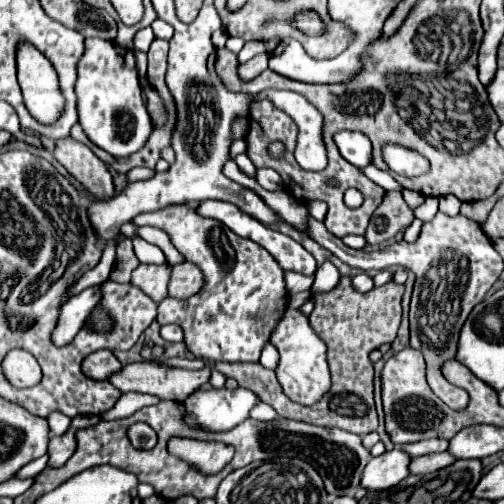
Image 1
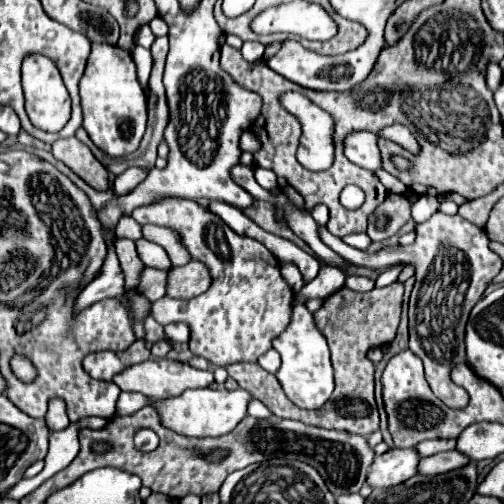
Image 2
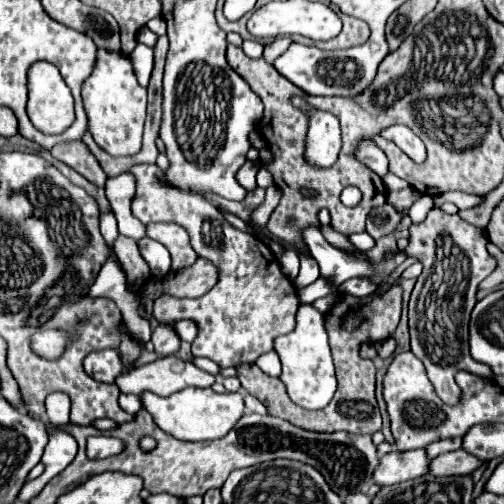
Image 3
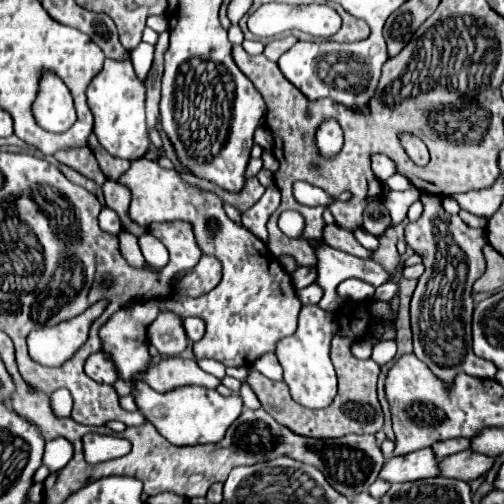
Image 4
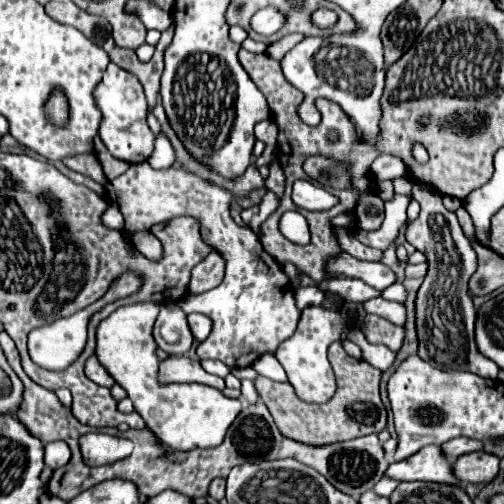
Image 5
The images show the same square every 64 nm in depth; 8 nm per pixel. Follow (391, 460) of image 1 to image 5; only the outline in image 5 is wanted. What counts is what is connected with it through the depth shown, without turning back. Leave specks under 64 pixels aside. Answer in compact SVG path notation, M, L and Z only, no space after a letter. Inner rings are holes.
M428 446L416 456L410 456L408 460L394 462L388 466L386 476L394 480L422 480L422 482L438 482L438 484L450 484L460 486L462 482L454 476L452 462L444 456L440 446Z

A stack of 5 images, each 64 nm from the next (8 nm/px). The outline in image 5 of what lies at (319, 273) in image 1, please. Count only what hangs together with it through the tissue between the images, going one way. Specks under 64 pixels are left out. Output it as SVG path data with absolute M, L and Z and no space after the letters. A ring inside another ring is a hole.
M306 286L294 290L294 298L298 304L298 310L304 310L306 306L320 306L324 300L324 294L316 286Z

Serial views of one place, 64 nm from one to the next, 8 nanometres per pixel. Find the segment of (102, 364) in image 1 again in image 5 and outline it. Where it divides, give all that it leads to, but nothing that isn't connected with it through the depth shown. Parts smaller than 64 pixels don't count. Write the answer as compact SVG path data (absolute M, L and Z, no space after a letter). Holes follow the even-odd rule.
M92 356L92 358L88 358L86 360L86 376L92 380L92 382L96 382L98 386L106 386L106 388L112 388L114 386L114 380L112 380L112 376L104 370L104 366L98 362L98 358L96 356Z

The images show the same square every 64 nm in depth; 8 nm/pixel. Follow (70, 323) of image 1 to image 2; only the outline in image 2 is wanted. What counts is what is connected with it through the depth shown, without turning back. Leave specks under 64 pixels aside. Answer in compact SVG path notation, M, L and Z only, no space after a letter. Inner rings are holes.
M104 228L104 240L106 240L106 248L108 248L108 256L100 268L100 274L80 292L78 300L76 300L76 310L80 308L88 308L90 304L102 300L102 298L116 298L120 300L128 310L130 310L130 302L126 300L126 286L124 286L124 274L120 268L120 262L116 258L114 252L114 230L112 228Z

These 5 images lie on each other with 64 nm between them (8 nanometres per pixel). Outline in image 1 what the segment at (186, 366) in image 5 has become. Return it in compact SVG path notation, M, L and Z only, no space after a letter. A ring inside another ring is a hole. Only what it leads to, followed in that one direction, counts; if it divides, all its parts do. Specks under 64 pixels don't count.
M136 362L124 366L116 376L110 376L110 382L120 390L120 392L142 392L142 394L152 394L158 396L160 400L174 400L182 402L188 394L198 390L200 386L208 384L210 380L210 368L202 370L186 370L186 368L170 368L164 362Z

